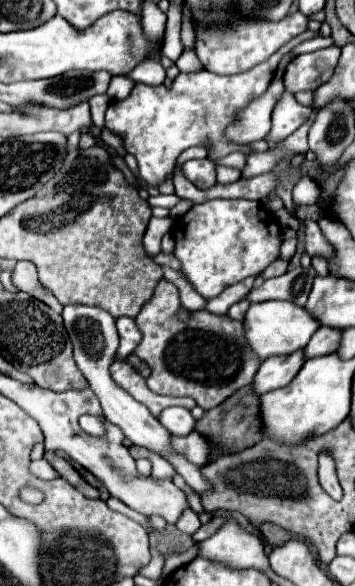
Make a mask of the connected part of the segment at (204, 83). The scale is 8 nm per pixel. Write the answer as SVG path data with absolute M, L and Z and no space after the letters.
M303 32L301 36L293 38L289 44L279 48L269 60L257 64L257 68L251 68L243 74L233 76L221 76L213 74L209 70L199 70L191 74L179 74L171 88L167 86L149 86L137 82L131 94L123 100L113 100L107 108L105 116L105 128L117 134L123 140L125 152L133 154L139 164L139 176L149 182L151 186L159 186L165 176L173 170L173 162L177 156L191 146L209 146L209 158L219 160L225 158L231 152L243 152L249 156L249 152L255 152L247 144L233 144L225 138L225 128L235 120L237 112L243 110L251 100L259 98L273 80L273 74L281 62L281 58L291 52L297 44L303 40L315 38L319 32Z

